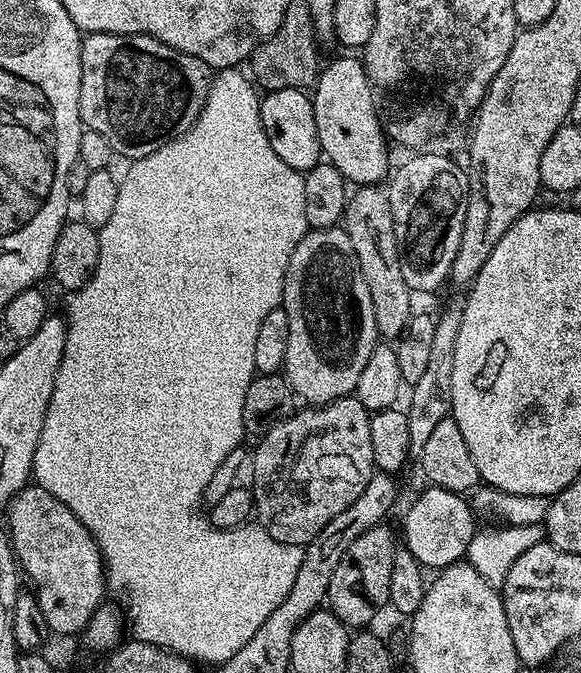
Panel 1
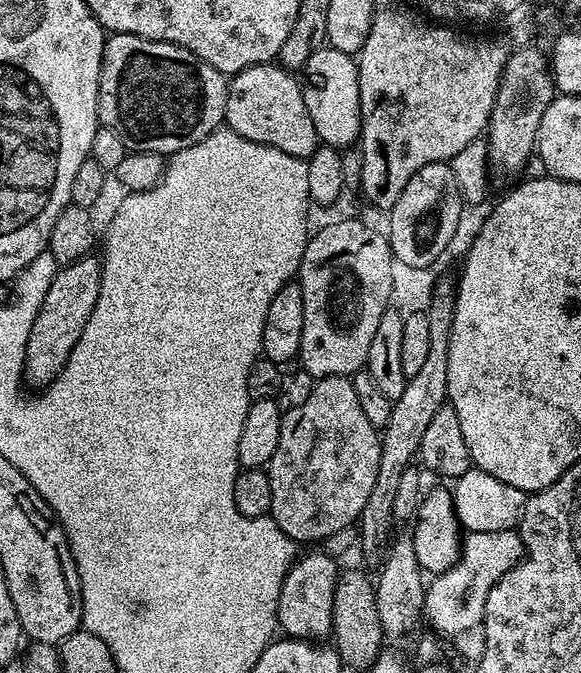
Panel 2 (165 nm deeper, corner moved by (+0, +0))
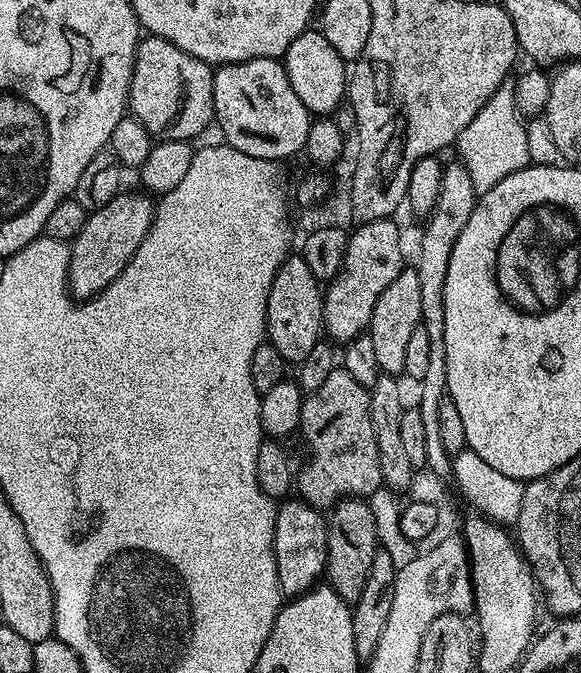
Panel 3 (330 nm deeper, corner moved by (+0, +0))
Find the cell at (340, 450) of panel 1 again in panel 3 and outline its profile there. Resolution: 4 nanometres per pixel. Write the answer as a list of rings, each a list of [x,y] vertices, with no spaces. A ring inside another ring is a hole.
[[[338,366],[318,390],[305,395],[299,431],[304,432],[312,457],[301,472],[299,469],[294,484],[299,499],[314,508],[328,510],[345,498],[368,498],[384,483],[378,442],[374,442],[374,422],[370,422],[368,393],[369,389],[358,386],[355,378]]]

